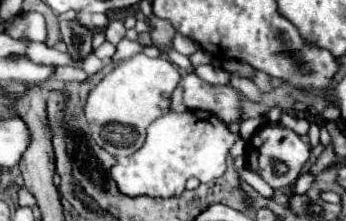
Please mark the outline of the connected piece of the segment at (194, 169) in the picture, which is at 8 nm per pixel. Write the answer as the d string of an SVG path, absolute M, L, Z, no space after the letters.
M167 111L165 115L161 115L159 119L155 119L149 127L147 127L147 141L143 143L141 149L137 149L133 155L129 155L127 159L115 163L113 167L109 167L109 177L117 183L119 193L127 195L127 197L159 197L159 199L171 199L171 197L179 197L185 191L185 183L189 177L197 177L201 183L211 183L213 179L221 177L227 169L227 155L229 149L233 147L233 143L239 137L233 135L225 123L221 123L221 119L217 119L213 113L209 111Z

